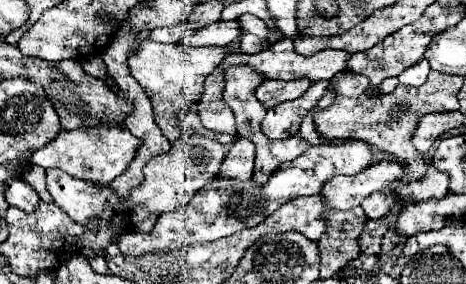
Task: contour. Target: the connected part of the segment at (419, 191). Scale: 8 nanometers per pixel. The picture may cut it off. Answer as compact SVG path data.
M429 164L427 174L421 180L401 182L395 192L401 200L441 200L449 194L449 174L435 170L435 166Z

